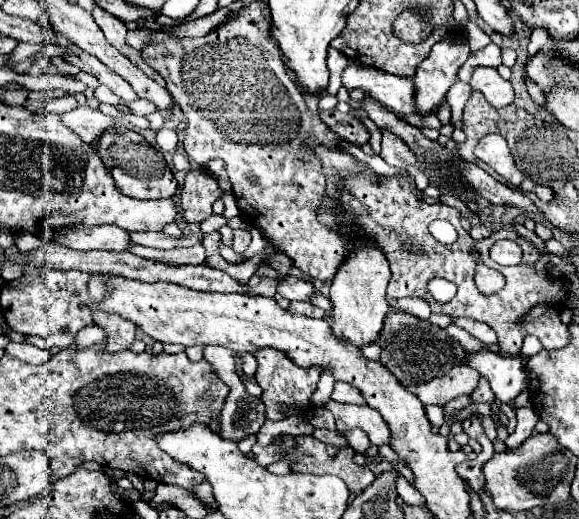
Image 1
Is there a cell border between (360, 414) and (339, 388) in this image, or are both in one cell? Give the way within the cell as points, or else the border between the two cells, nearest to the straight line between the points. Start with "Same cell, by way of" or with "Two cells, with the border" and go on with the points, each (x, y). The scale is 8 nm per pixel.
Two cells, with the border (331, 398), (334, 401), (338, 401), (338, 403), (349, 403), (354, 405), (366, 404)

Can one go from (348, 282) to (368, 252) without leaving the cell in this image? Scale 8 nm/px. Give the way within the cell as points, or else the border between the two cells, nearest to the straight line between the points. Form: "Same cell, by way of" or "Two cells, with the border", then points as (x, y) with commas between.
Same cell, by way of (354, 266)

